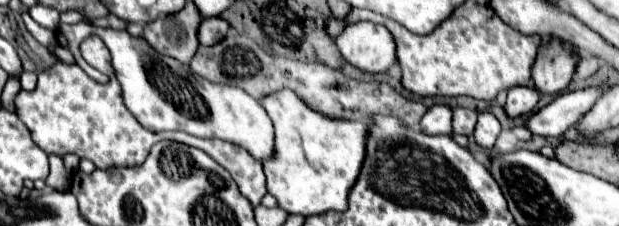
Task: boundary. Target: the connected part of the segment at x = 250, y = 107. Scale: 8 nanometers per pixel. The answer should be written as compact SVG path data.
M87 22L59 24L59 28L55 30L57 42L63 48L69 48L75 56L75 62L97 82L107 82L107 76L89 66L79 52L79 44L91 34L99 36L109 48L113 74L121 86L127 110L137 118L137 122L141 122L143 128L151 132L181 130L197 138L221 138L237 146L243 146L257 160L271 158L273 154L271 120L263 106L255 98L251 98L245 90L239 90L237 86L219 86L207 82L207 78L195 74L187 64L153 50L143 36L131 36L125 30L97 28Z

